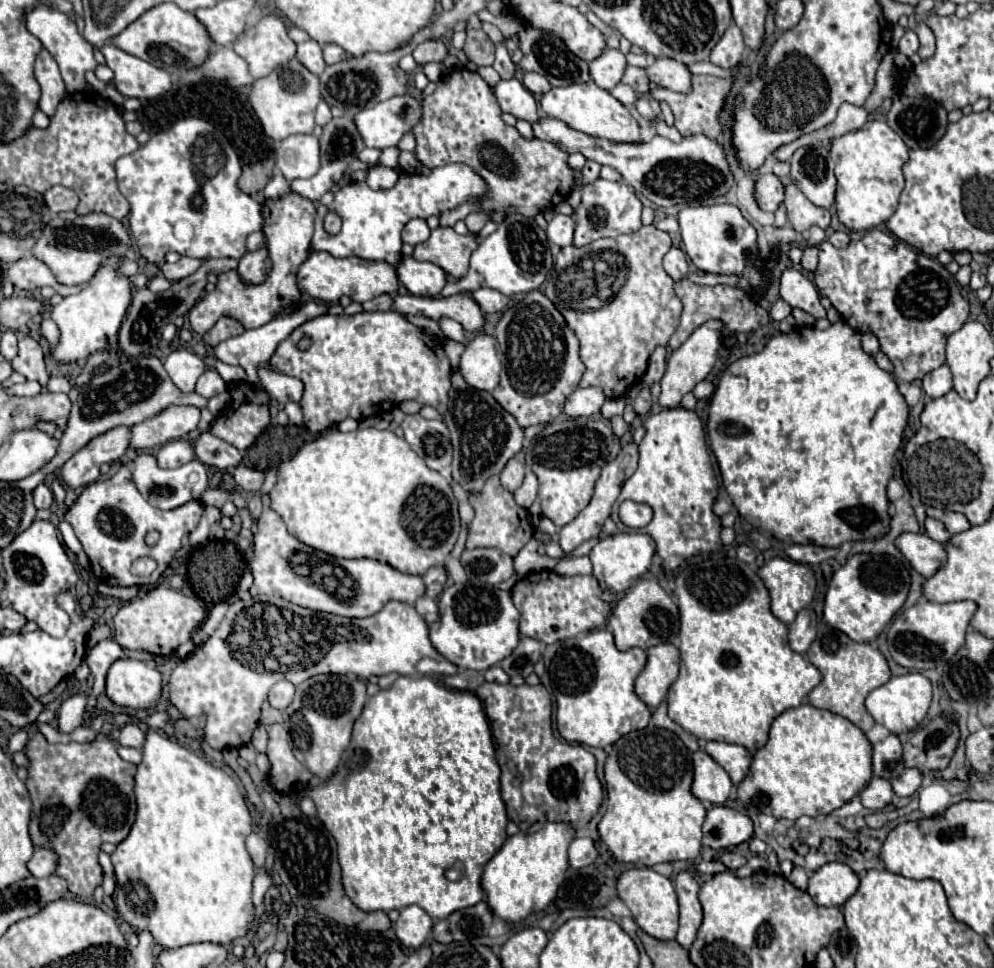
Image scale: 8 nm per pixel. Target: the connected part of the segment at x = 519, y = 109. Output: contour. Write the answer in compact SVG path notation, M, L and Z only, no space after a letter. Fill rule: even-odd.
M500 80L494 86L494 94L498 98L498 104L504 112L512 114L518 120L526 120L530 124L536 124L540 120L538 106L534 96L522 86L520 80Z

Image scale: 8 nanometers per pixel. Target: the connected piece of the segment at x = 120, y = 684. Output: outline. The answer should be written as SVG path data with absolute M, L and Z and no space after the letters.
M118 660L108 670L106 696L126 708L148 710L158 704L162 694L162 676L156 666L142 660Z

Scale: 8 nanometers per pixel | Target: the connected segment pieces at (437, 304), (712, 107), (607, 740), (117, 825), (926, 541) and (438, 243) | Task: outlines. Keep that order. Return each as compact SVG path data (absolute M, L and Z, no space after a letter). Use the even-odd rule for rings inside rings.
M396 294L394 310L400 314L414 314L414 316L428 316L440 320L448 316L464 326L468 332L476 332L484 326L484 314L480 306L470 298L470 294L454 294L450 298L428 298L428 296L414 296L414 294Z
M692 76L692 90L694 92L690 94L678 94L666 88L658 88L658 90L650 90L650 94L646 96L656 98L656 100L666 100L670 104L674 118L676 118L676 128L682 136L690 136L690 134L704 134L708 138L720 136L722 130L718 122L718 112L730 90L730 82L724 78L716 78L716 76Z
M590 630L584 636L564 640L548 668L552 690L558 704L556 726L558 726L560 736L566 742L578 742L586 746L604 748L604 746L614 744L618 738L622 738L624 734L632 730L646 728L652 712L634 692L634 680L642 672L644 666L646 666L646 652L642 648L630 648L626 652L618 650L610 630Z
M102 730L88 744L48 744L46 738L36 732L26 744L28 766L28 792L32 796L32 822L30 836L34 846L52 848L60 854L60 866L56 874L68 882L68 890L88 900L94 888L102 884L102 868L98 864L98 852L104 842L120 844L126 840L134 818L134 776L136 766L124 762L116 754L116 742Z
M902 534L896 544L912 568L918 570L924 578L932 578L946 562L944 546L926 534Z
M438 226L436 230L432 230L432 236L426 242L416 244L412 256L416 260L434 262L442 266L450 276L462 278L468 272L470 254L474 252L476 246L478 246L476 234L468 232L462 236L456 234L454 228Z

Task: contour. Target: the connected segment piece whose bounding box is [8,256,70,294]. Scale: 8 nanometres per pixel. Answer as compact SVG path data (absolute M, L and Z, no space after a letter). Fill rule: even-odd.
M26 256L26 258L20 258L18 262L10 264L8 278L10 278L10 282L18 290L30 290L30 292L34 292L36 288L52 286L58 292L66 292L66 294L70 292L68 288L64 288L62 284L58 284L56 278L52 276L50 268L44 262L36 260L34 256Z

